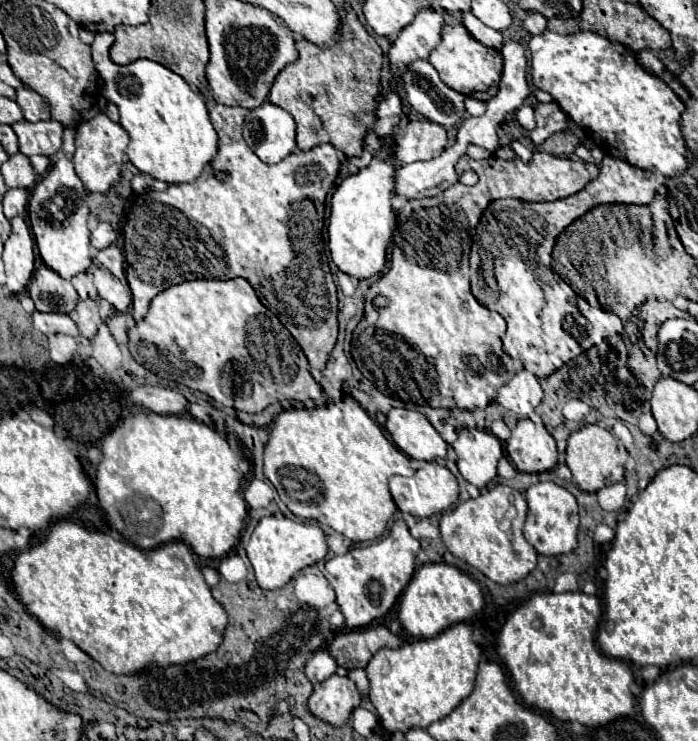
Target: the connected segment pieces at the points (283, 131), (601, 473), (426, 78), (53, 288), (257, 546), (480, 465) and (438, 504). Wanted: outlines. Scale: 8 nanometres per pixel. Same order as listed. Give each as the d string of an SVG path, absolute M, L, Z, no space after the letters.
M266 101L248 113L244 139L264 163L280 163L296 147L296 123L290 113Z
M584 425L580 431L574 431L568 439L566 447L566 465L572 471L574 483L588 493L596 493L606 485L624 481L624 463L628 459L628 451L624 445L604 427L600 425Z
M424 59L420 61L412 61L402 77L404 81L404 91L408 95L408 103L418 111L418 113L424 113L426 119L434 121L434 123L440 123L444 125L446 129L448 127L458 127L464 119L464 113L466 113L466 107L464 107L464 95L446 87L440 77L438 77L438 71Z
M38 267L30 285L28 293L36 303L38 311L52 311L52 313L72 313L78 301L78 293L70 281L64 281L48 267Z
M262 517L256 525L250 543L246 547L248 559L254 567L256 581L262 589L280 589L284 587L300 569L310 567L326 557L328 545L324 531L314 523L292 521L288 517Z
M460 429L458 431L458 439L452 443L454 451L458 453L458 469L462 473L462 477L476 485L478 489L486 487L498 473L498 461L502 457L502 443L496 435L492 435L490 431L478 431L478 429Z
M428 461L412 477L392 477L390 493L402 513L410 513L414 517L424 519L450 509L458 501L458 481L446 465L438 461Z

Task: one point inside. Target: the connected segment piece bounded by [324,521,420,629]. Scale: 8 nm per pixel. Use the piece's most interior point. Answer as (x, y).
(368, 580)

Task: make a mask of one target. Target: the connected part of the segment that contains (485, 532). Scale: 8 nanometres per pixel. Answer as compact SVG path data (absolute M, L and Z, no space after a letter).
M496 485L492 489L484 489L480 497L468 499L442 515L442 541L454 557L476 567L494 583L510 585L522 581L536 567L536 549L522 535L526 513L528 505L520 491Z

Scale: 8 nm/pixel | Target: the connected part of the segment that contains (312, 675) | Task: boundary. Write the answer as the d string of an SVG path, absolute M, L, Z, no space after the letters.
M318 651L318 653L314 653L312 659L306 663L304 673L306 673L306 677L308 677L308 681L310 681L312 685L318 685L318 683L322 683L324 679L328 679L330 675L334 675L336 667L338 667L338 665L336 665L336 661L332 659L330 653Z

